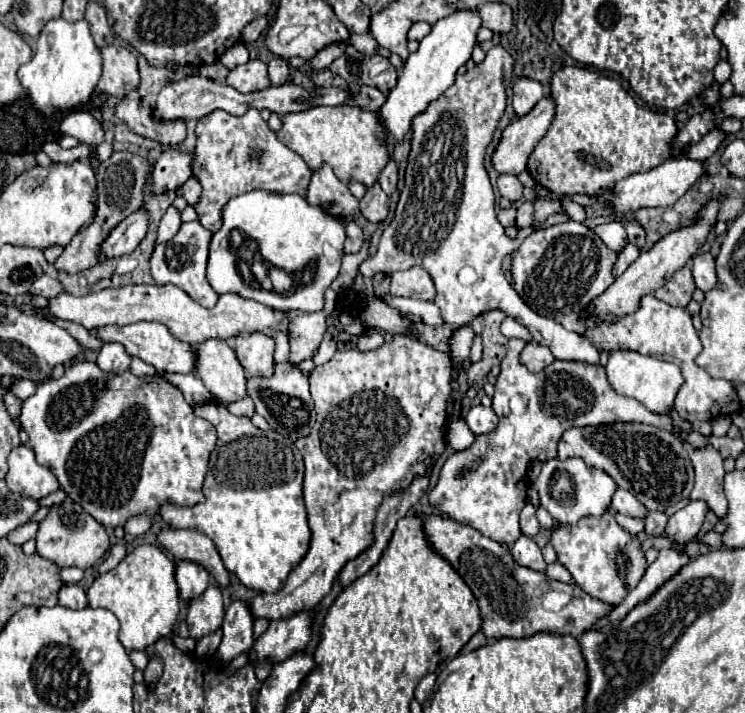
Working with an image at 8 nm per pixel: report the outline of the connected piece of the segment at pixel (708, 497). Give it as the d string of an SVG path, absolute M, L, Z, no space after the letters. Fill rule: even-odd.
M680 439L680 441L684 443L684 447L692 459L694 471L696 471L696 485L692 489L690 499L706 501L706 505L718 515L718 519L722 519L728 509L728 501L722 491L722 479L724 479L722 455L712 445L696 449L690 443L686 443L684 439Z

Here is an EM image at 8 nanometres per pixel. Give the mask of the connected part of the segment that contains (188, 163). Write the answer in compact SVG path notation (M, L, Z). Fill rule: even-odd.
M168 147L152 167L150 185L156 195L160 191L176 191L192 175L192 155Z

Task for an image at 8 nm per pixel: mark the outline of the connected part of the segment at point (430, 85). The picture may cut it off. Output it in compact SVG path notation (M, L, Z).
M454 11L452 15L432 25L430 35L426 35L420 41L420 49L412 53L404 63L396 87L388 93L388 99L378 113L388 129L388 137L386 137L388 145L400 143L404 135L410 131L414 115L422 113L432 101L436 101L454 83L458 67L462 67L470 59L472 49L478 43L476 41L478 29L480 29L480 17L474 11Z

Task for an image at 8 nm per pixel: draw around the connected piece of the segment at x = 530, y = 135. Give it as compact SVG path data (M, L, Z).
M544 95L528 115L518 117L504 129L502 141L492 157L498 173L518 175L526 169L530 153L552 125L554 111L556 103L552 95Z

